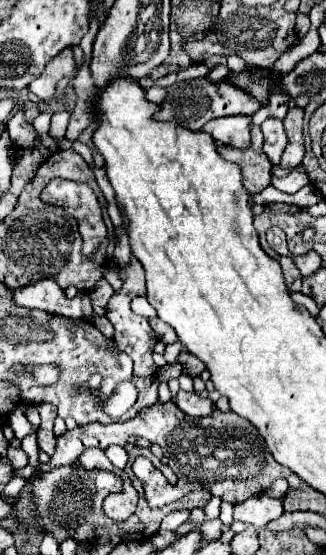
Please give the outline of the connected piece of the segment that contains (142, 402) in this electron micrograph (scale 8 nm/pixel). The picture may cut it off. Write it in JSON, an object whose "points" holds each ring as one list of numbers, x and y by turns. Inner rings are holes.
{"points":[[144,377,144,381,138,381,136,389,138,389,138,401,130,411,122,416,121,421,123,422,134,418,138,411,142,411,144,407,150,407,158,401,158,379,154,381,154,377],[154,387,156,387,156,391,154,391]]}

